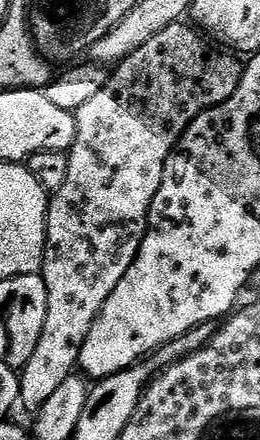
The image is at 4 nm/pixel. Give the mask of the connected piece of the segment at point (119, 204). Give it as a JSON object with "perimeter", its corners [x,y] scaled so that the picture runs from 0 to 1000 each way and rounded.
{"perimeter":[[[715,50],[665,55],[615,68],[615,77],[600,77],[600,86],[569,86],[569,95],[554,95],[554,105],[538,105],[538,114],[512,118],[492,134],[469,139],[423,164],[400,205],[385,205],[385,214],[362,216],[335,236],[308,241],[308,250],[292,259],[300,293],[292,295],[292,323],[269,334],[262,348],[269,359],[262,407],[250,409],[246,423],[231,423],[231,432],[215,432],[185,455],[192,475],[177,489],[177,584],[162,591],[154,620],[185,659],[185,723],[169,723],[169,759],[154,759],[154,777],[138,777],[138,795],[123,805],[123,814],[108,814],[108,823],[77,839],[77,918],[81,925],[100,925],[115,941],[142,939],[146,930],[169,923],[169,914],[185,914],[200,893],[242,873],[246,859],[288,852],[308,795],[323,786],[323,768],[338,768],[338,750],[354,750],[354,732],[369,732],[400,686],[415,686],[415,668],[431,668],[431,659],[446,659],[462,632],[477,632],[477,623],[492,623],[492,605],[508,605],[508,595],[531,582],[546,543],[562,536],[562,518],[577,511],[577,470],[600,450],[600,432],[615,432],[623,420],[638,361],[654,357],[654,348],[685,330],[700,307],[715,302],[719,286],[777,255],[800,252],[804,245],[827,245],[835,236],[854,236],[877,223],[892,223],[908,195],[923,195],[935,139],[915,139],[927,134],[896,116],[827,105],[758,61],[719,55]]]}

